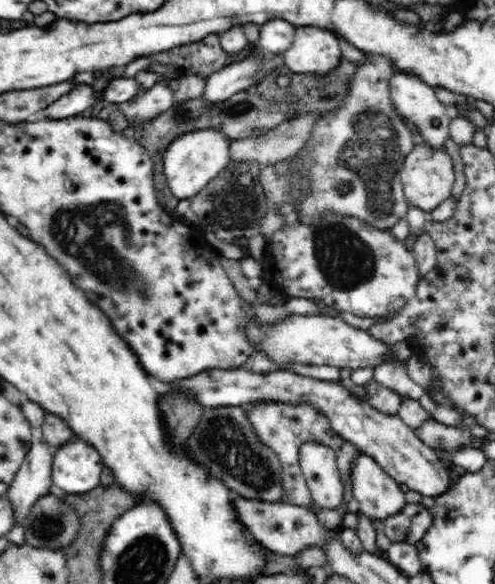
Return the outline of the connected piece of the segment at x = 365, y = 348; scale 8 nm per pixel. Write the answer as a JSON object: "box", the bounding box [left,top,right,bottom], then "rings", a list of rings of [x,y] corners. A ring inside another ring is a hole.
{"box":[245,315,407,368],"rings":[[[290,315],[273,325],[261,325],[257,319],[252,319],[245,329],[247,339],[253,345],[253,352],[264,352],[271,361],[290,367],[291,363],[301,363],[313,366],[334,366],[341,368],[377,368],[385,362],[398,362],[407,366],[406,360],[398,360],[391,355],[393,345],[385,344],[375,339],[371,333],[355,328],[340,318],[331,316]]]}

